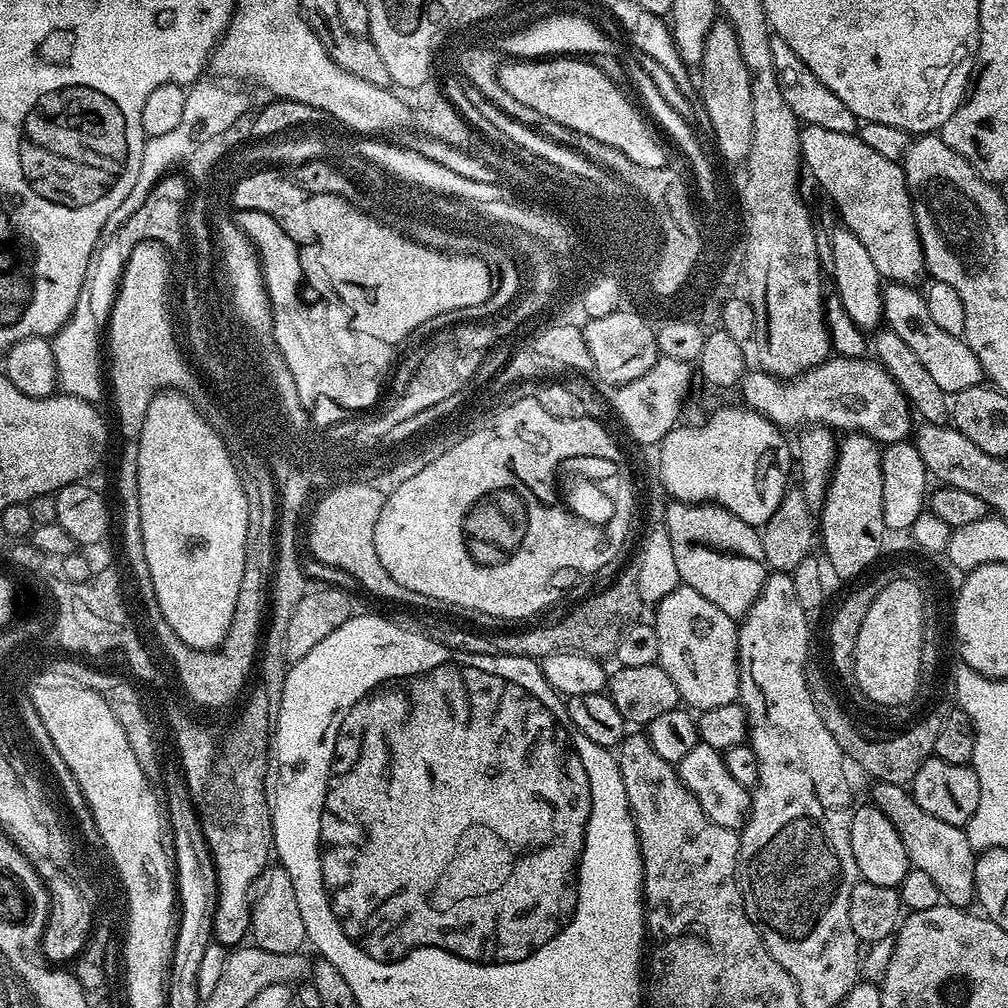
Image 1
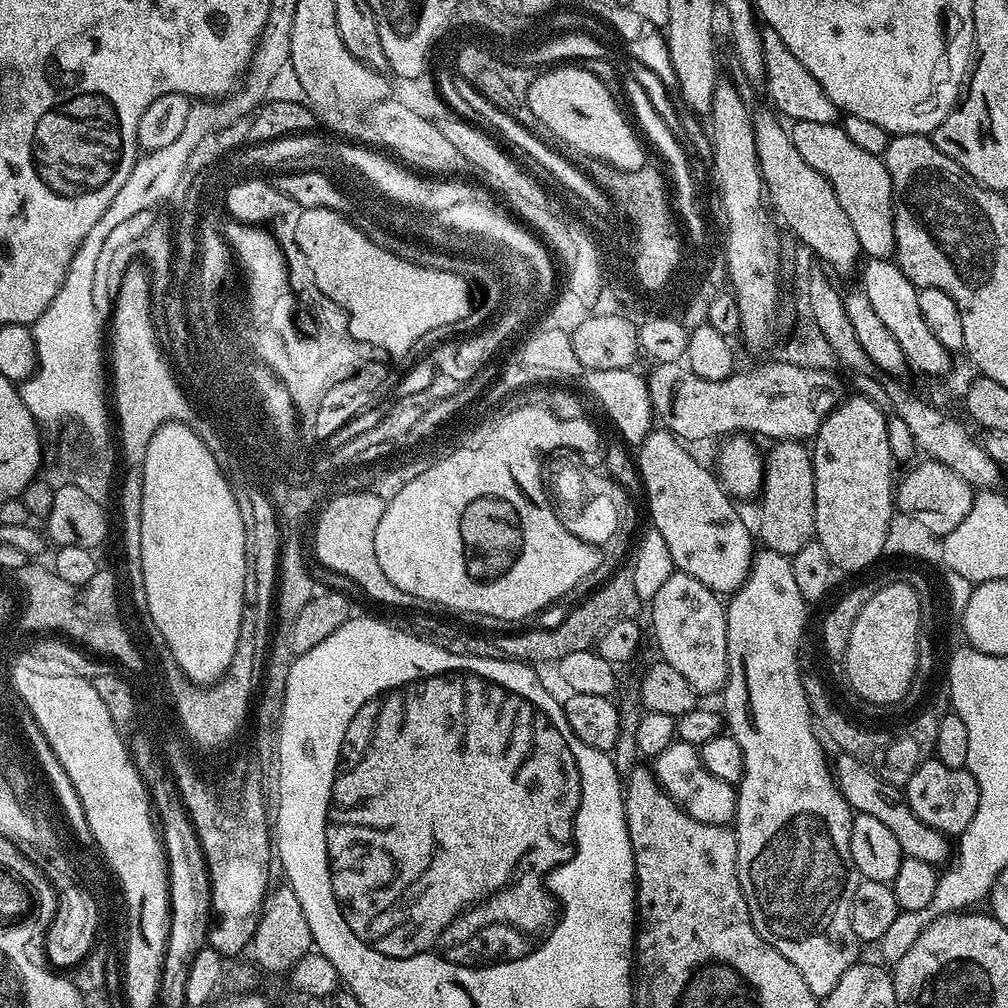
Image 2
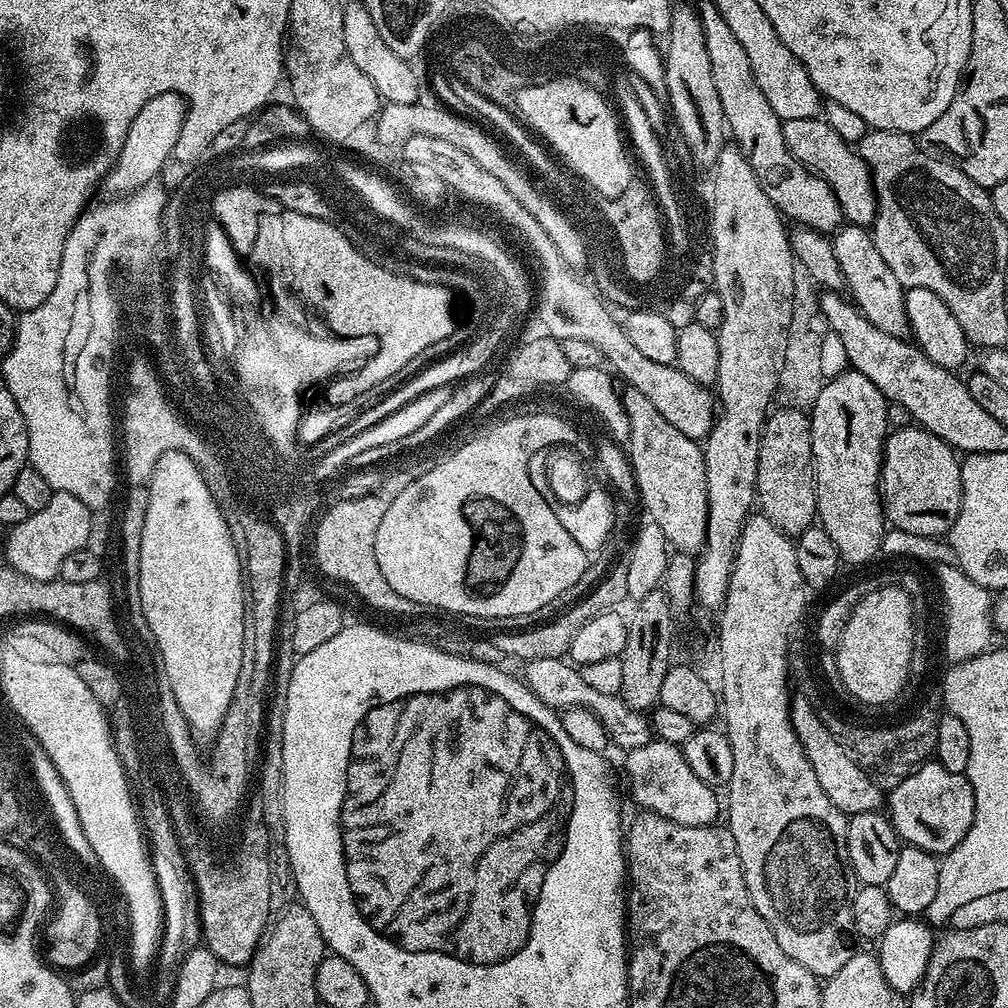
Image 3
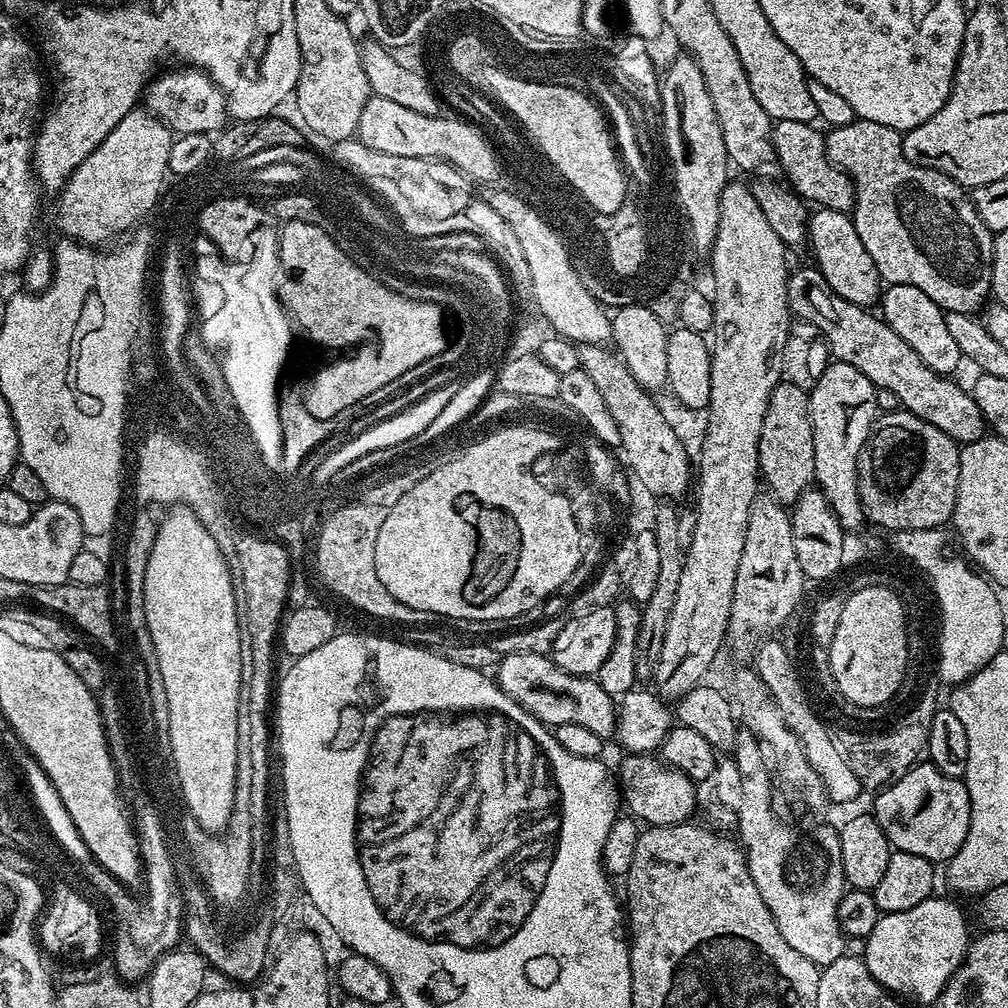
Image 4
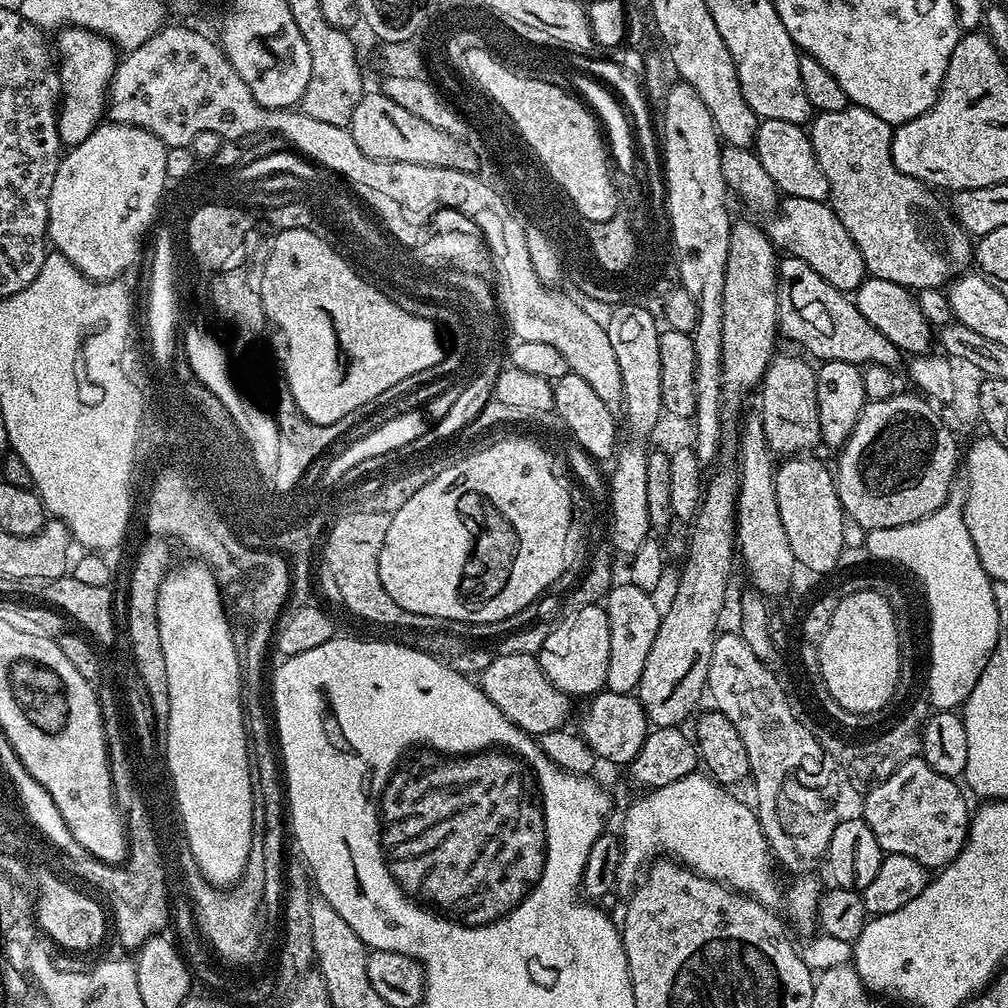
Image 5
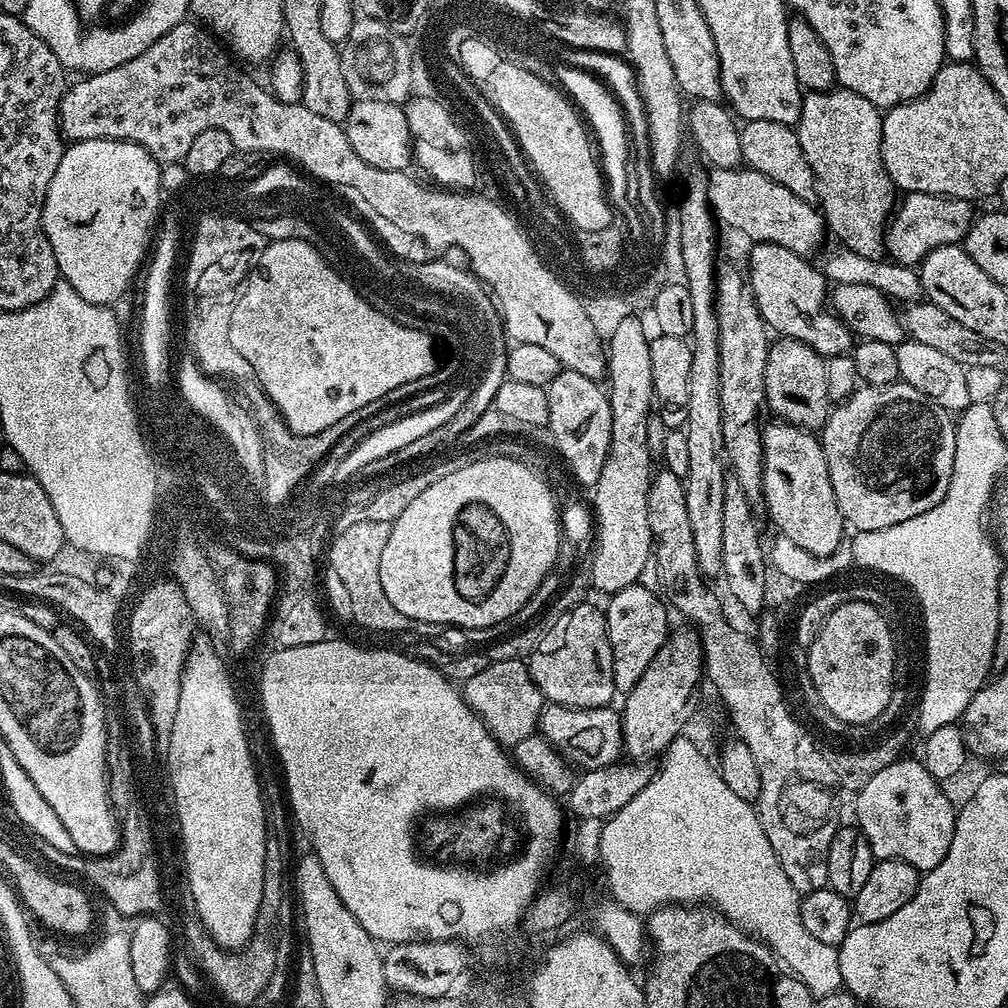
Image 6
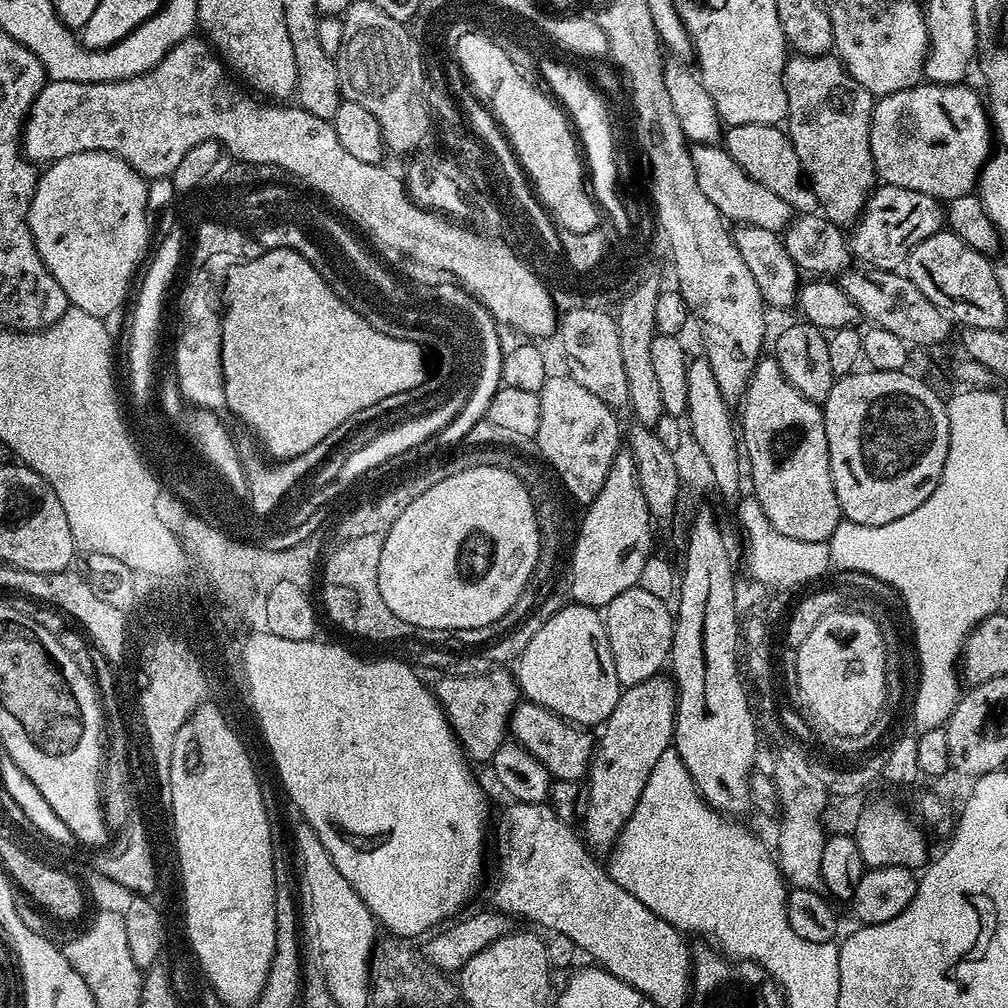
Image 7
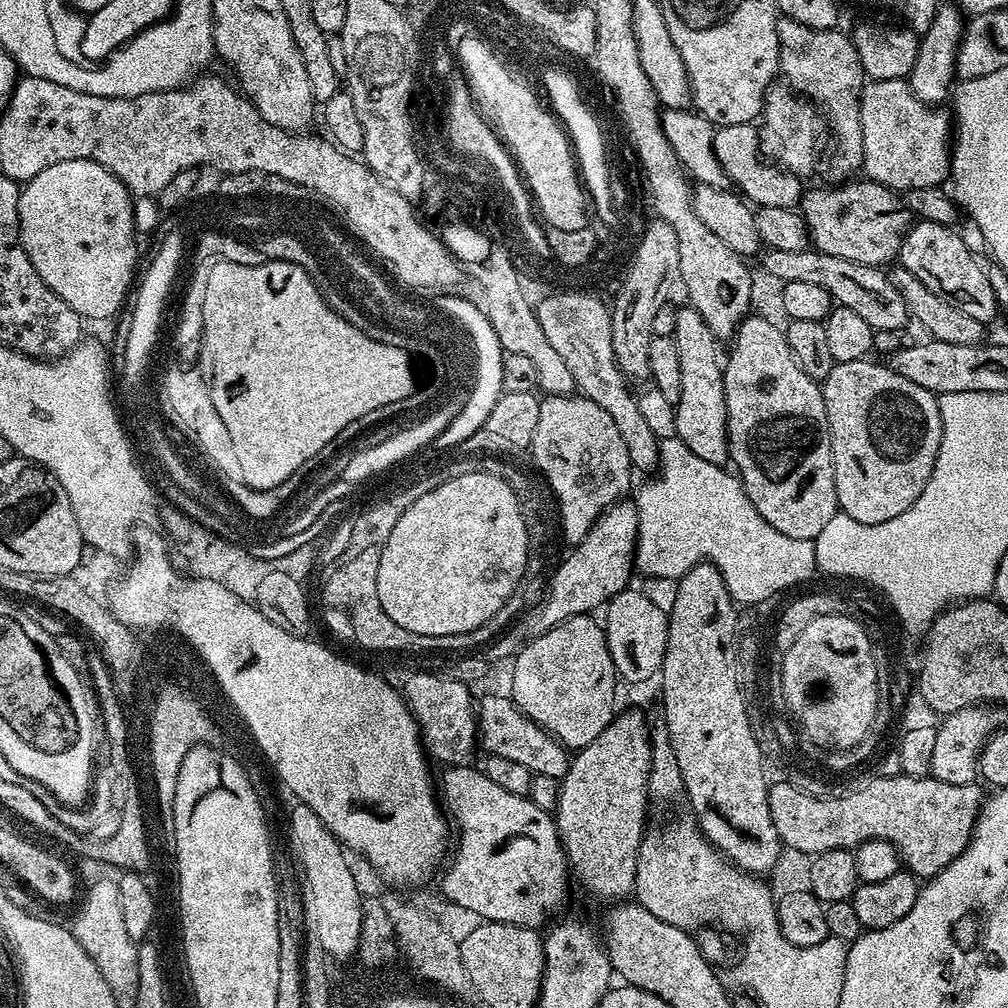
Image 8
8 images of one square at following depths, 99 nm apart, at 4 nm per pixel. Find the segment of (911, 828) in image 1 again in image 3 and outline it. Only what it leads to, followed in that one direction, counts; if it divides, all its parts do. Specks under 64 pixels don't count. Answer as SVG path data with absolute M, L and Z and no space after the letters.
M796 694L791 697L788 709L790 710L790 722L794 734L798 734L798 742L802 742L802 750L806 750L806 758L810 760L814 774L818 776L822 790L826 790L826 798L830 798L830 802L834 802L834 806L838 806L838 810L842 810L847 817L877 811L885 803L885 793L864 773L864 769L857 764L856 757L848 751L847 747L827 729L824 724L824 717L818 712L817 705L809 701L807 697Z

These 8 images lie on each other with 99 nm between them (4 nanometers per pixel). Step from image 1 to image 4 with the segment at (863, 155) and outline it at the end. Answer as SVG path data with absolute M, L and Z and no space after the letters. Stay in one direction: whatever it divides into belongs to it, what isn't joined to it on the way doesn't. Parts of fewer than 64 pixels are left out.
M778 120L772 126L776 159L782 172L788 175L787 183L791 190L813 205L851 213L856 207L856 186L839 166L832 163L824 145L824 138L823 131L819 132L816 126L806 122Z

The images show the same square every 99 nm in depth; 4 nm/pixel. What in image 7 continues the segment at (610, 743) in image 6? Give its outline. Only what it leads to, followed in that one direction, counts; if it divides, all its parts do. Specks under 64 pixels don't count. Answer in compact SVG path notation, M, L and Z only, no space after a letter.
M531 702L521 703L510 721L511 739L523 748L529 748L557 780L580 782L587 777L594 751L594 736L588 732L591 731Z

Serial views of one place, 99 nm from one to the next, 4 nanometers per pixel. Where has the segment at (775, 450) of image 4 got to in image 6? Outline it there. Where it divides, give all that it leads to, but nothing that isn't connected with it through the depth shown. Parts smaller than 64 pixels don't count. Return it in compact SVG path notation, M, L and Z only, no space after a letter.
M776 338L768 345L766 378L764 379L764 402L779 421L798 425L808 431L823 429L830 411L826 360L806 342Z

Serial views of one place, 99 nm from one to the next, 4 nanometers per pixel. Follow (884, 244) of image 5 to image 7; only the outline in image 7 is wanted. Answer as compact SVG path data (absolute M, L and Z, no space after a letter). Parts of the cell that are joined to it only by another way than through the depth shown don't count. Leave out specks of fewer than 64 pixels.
M792 54L787 57L784 66L784 89L788 98L788 118L786 121L786 131L788 137L792 139L794 150L798 154L798 158L804 167L804 175L808 177L814 194L816 195L816 203L822 209L823 215L827 216L829 220L833 220L835 224L841 226L852 226L857 223L858 217L863 213L870 193L877 187L878 177L876 175L876 167L874 166L874 158L872 157L872 150L870 148L870 126L872 125L872 105L874 98L866 90L866 86L862 86L848 73L843 61L835 54L826 56L802 56L799 54Z

